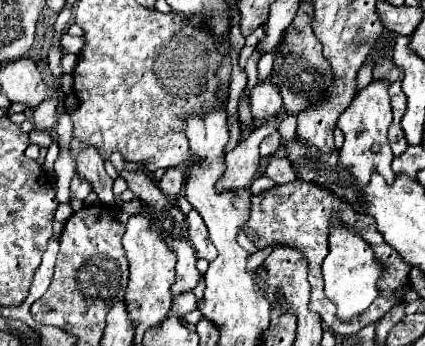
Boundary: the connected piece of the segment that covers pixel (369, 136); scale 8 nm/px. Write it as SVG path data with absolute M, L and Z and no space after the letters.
M386 79L372 81L368 87L364 87L362 91L356 93L350 107L338 119L338 127L342 129L342 133L346 137L344 145L340 149L340 163L352 171L358 187L364 187L370 181L370 175L374 171L382 173L388 183L394 181L394 171L390 167L394 155L392 155L392 149L388 145L388 137L386 137L386 131L392 123L388 87L390 87L390 83Z

